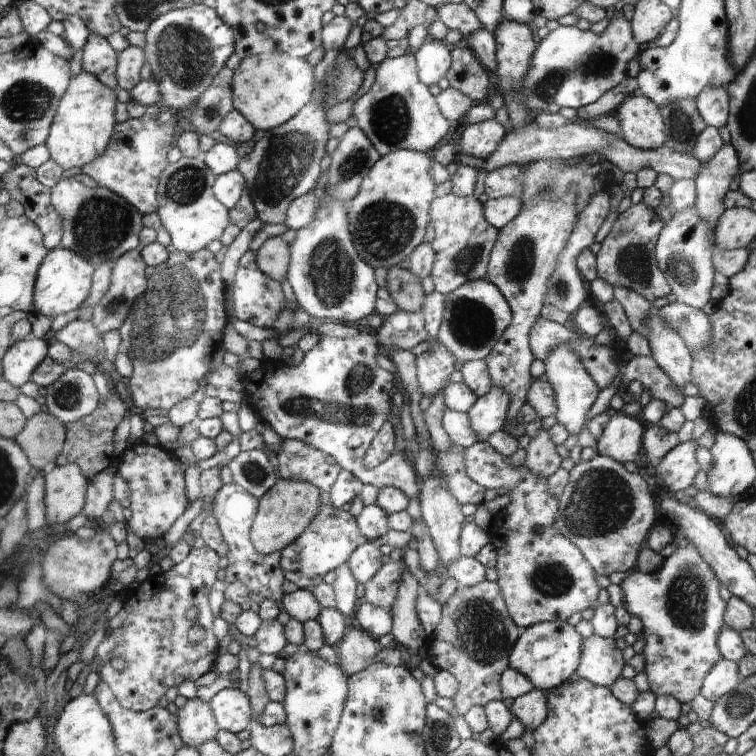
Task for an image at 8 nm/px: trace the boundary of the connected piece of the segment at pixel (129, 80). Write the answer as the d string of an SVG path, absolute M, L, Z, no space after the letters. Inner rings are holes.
M130 45L124 52L119 53L119 69L117 72L119 86L129 92L140 85L142 68L147 61L145 48Z

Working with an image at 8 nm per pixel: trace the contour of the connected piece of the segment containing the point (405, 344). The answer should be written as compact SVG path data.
M400 309L383 318L382 326L375 332L384 354L389 357L394 348L411 351L416 344L422 344L429 338L421 312L410 313Z

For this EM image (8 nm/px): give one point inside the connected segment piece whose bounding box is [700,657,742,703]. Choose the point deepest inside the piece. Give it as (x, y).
(724, 677)

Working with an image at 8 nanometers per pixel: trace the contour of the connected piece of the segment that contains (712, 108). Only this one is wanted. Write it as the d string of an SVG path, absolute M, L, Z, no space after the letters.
M706 86L695 98L698 112L703 116L707 126L720 128L729 117L729 94L725 87Z

